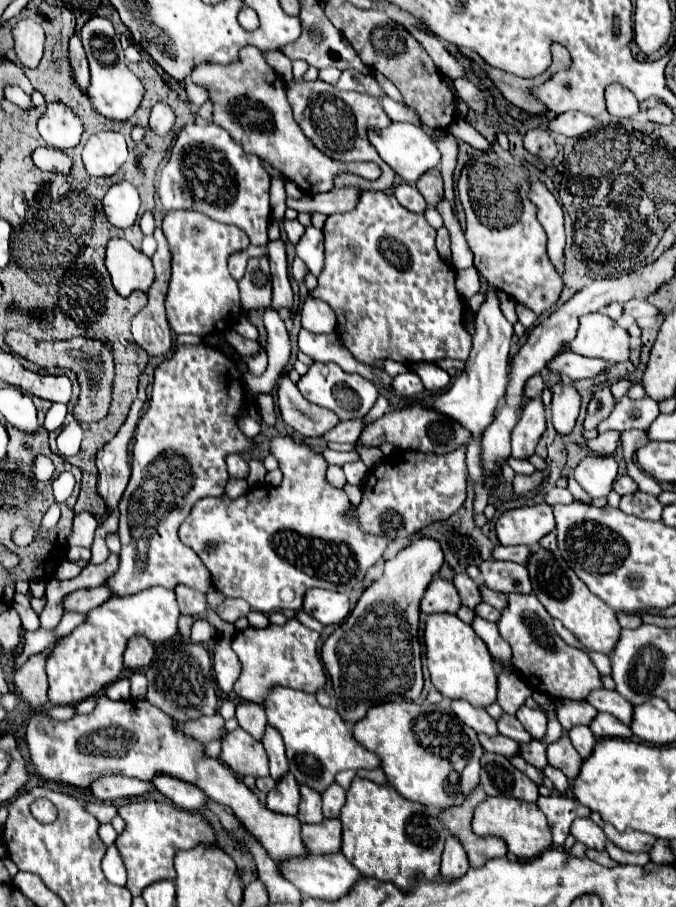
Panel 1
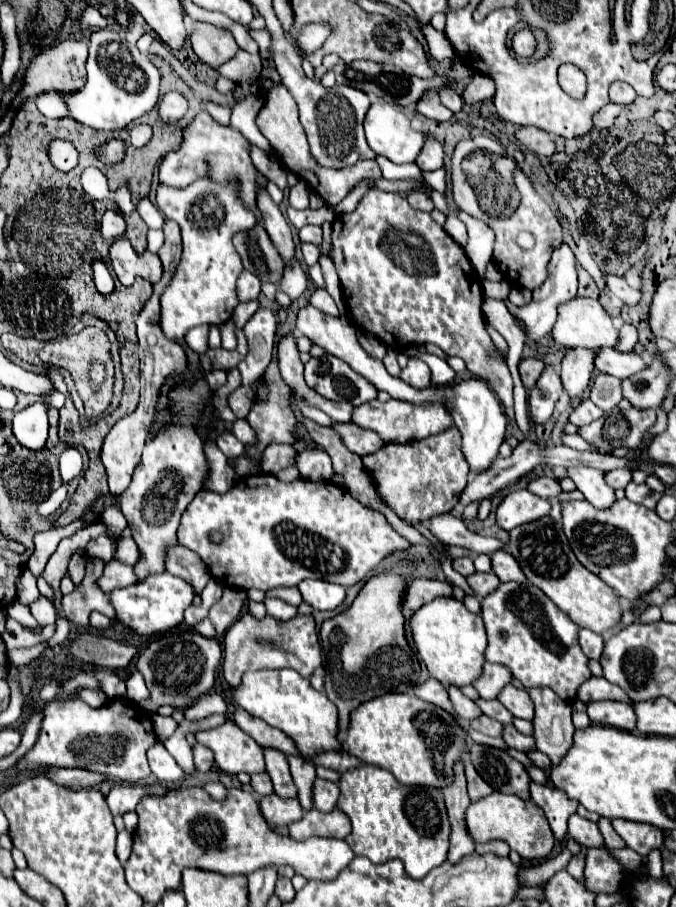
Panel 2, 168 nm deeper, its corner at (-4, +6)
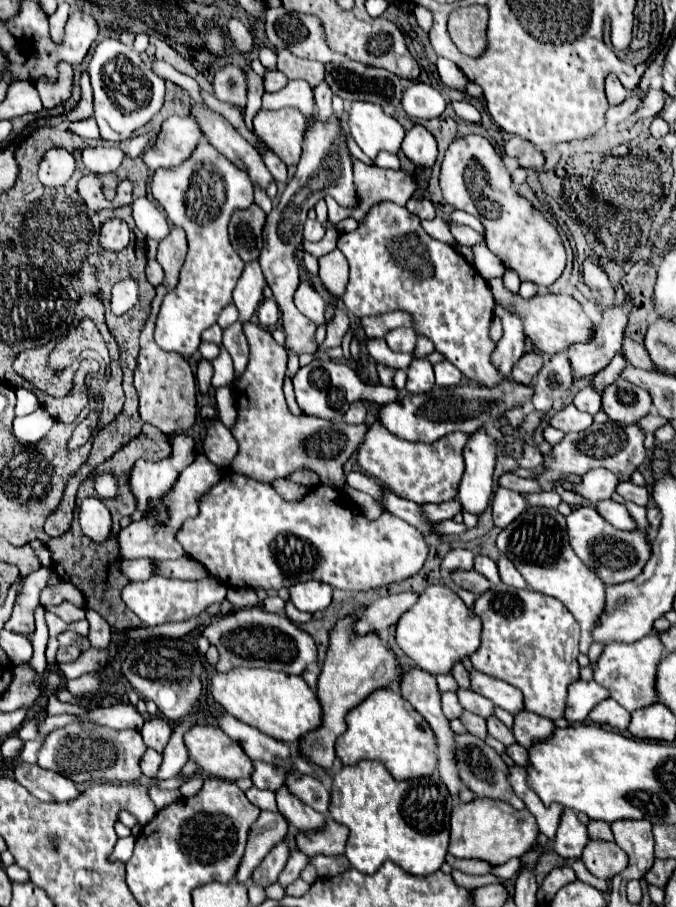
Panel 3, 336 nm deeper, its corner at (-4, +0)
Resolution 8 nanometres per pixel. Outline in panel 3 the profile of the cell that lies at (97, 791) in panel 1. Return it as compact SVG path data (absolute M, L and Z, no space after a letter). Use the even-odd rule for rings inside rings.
M20 762L14 768L14 780L42 802L68 802L80 794L72 780L60 776L58 772L44 770L38 764Z

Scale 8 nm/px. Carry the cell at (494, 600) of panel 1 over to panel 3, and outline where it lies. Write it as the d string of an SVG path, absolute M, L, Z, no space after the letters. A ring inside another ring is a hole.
M454 570L454 572L450 572L448 578L452 584L470 590L476 596L480 596L482 592L486 592L490 588L490 582L484 576L480 576L476 570Z

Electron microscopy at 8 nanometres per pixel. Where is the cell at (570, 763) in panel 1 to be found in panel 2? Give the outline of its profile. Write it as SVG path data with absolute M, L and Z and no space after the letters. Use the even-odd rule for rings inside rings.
M532 688L528 694L536 706L536 716L532 720L536 746L550 756L552 764L558 764L574 744L572 706L550 688Z

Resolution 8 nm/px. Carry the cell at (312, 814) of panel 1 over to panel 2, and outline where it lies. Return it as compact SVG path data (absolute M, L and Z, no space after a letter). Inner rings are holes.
M288 756L288 764L290 764L294 784L298 788L298 800L302 804L302 808L312 810L314 808L312 786L314 786L314 780L316 780L316 768L300 756Z

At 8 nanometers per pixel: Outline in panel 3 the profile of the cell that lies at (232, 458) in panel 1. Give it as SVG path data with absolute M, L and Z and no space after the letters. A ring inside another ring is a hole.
M214 418L206 428L206 456L210 462L214 462L218 468L228 468L236 456L236 440L232 432Z

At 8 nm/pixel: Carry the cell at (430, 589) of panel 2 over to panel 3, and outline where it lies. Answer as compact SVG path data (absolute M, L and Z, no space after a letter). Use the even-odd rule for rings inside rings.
M400 592L400 594L392 594L376 600L366 610L362 610L362 614L356 618L354 632L358 636L366 636L370 632L374 634L384 628L390 628L392 624L398 622L398 618L408 608L412 608L412 604L416 604L416 600L418 600L418 594L414 592Z

